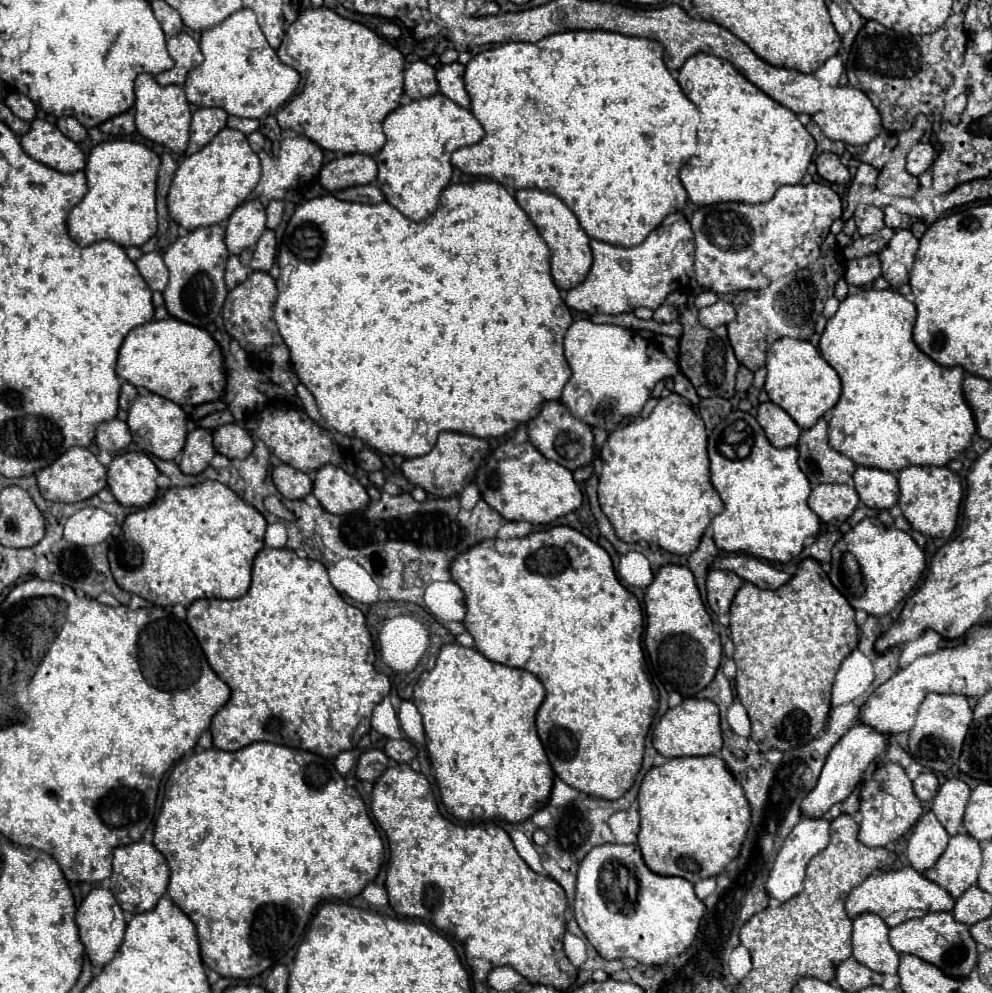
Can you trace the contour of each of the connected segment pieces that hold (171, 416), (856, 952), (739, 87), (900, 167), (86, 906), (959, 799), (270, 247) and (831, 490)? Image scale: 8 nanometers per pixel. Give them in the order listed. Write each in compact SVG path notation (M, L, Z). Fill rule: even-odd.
M145 392L133 400L129 414L127 414L127 426L129 426L129 432L133 436L133 442L137 442L137 446L141 450L145 450L147 454L157 456L161 460L173 460L185 444L187 414L171 400L165 400L157 394Z
M861 914L852 921L852 956L879 974L897 974L899 954L889 944L889 928L875 914Z
M693 54L679 70L677 80L685 96L699 110L699 128L697 128L699 154L695 158L689 158L679 174L679 180L693 204L706 206L721 200L759 204L773 198L779 186L801 182L817 144L815 138L799 122L795 112L771 100L755 84L751 84L739 70L735 70L731 62L717 58L713 54Z
M913 130L911 132L907 132L905 136L903 136L903 146L899 148L899 150L893 150L893 158L891 158L891 162L881 170L881 174L879 174L879 184L877 184L877 188L881 190L881 192L885 192L885 194L891 194L891 196L897 196L899 192L903 192L903 190L907 190L907 188L903 188L903 186L913 186L913 180L917 180L917 178L913 178L911 174L907 174L907 170L905 170L905 162L897 162L897 160L905 160L905 154L907 154L907 148L913 144L913 140L915 140L915 134L913 134Z
M105 888L91 890L85 896L85 900L81 902L81 906L77 908L75 922L77 922L77 928L79 928L79 940L87 950L91 966L109 964L113 960L113 956L117 954L117 950L123 942L123 934L125 934L125 916L123 916L123 910L119 908L119 904L115 902L113 894Z
M957 778L945 780L933 798L933 812L951 836L955 836L961 830L967 800L969 800L969 786Z
M265 230L259 242L255 244L255 254L249 264L251 270L259 272L269 272L275 266L277 241L271 230Z
M819 484L809 496L809 508L825 522L845 522L859 504L859 496L849 484Z

